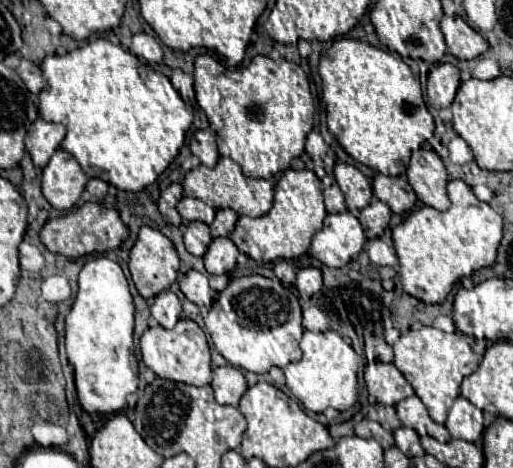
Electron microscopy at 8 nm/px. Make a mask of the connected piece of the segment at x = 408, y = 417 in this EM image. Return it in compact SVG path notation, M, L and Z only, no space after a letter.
M417 395L399 401L399 403L395 405L395 411L397 411L397 417L401 419L401 423L403 423L405 427L411 427L411 429L415 429L415 431L421 433L421 435L431 435L431 437L439 439L441 443L447 443L447 441L451 439L447 427L435 423L435 421L429 417L427 407L423 405L423 401L421 401Z

